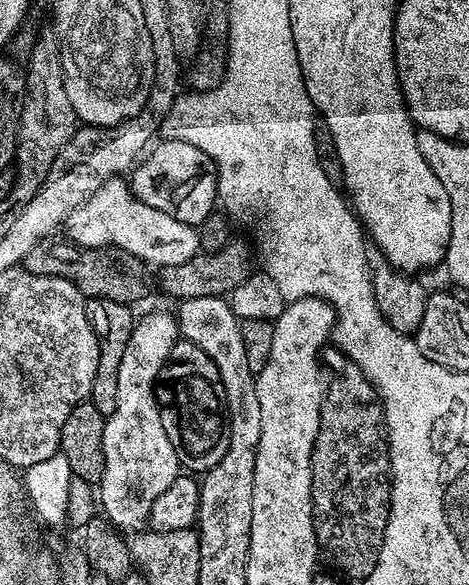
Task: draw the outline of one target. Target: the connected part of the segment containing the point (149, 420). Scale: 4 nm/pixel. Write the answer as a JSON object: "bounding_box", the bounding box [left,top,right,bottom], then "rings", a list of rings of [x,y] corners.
{"bounding_box":[97,313,181,532],"rings":[[[174,313],[147,314],[136,321],[129,344],[125,348],[125,356],[121,356],[121,368],[117,372],[117,408],[105,418],[105,472],[97,487],[98,505],[106,521],[119,532],[142,531],[151,521],[153,500],[157,500],[157,496],[161,496],[161,492],[165,492],[165,488],[169,488],[169,484],[173,484],[173,480],[181,474],[179,457],[177,452],[173,452],[173,444],[169,444],[169,436],[165,436],[160,404],[155,398],[155,384],[159,381],[161,368],[167,363],[169,352],[180,338],[179,320]]]}

